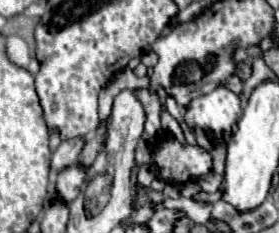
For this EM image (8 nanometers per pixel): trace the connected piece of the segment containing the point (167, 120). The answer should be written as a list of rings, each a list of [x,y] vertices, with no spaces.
[[[162,107],[161,109],[160,118],[161,118],[161,126],[164,131],[173,134],[173,136],[177,138],[177,140],[179,140],[180,142],[183,142],[183,144],[187,143],[179,123],[167,111],[165,107]]]

